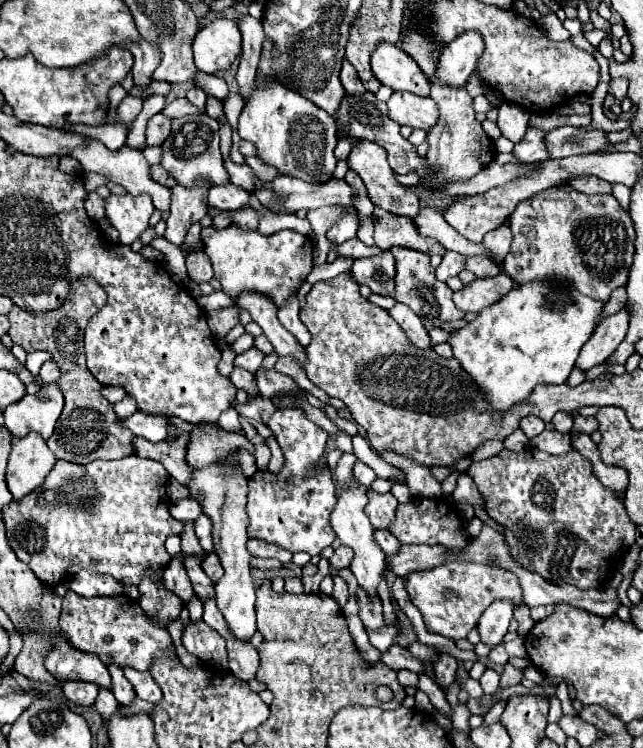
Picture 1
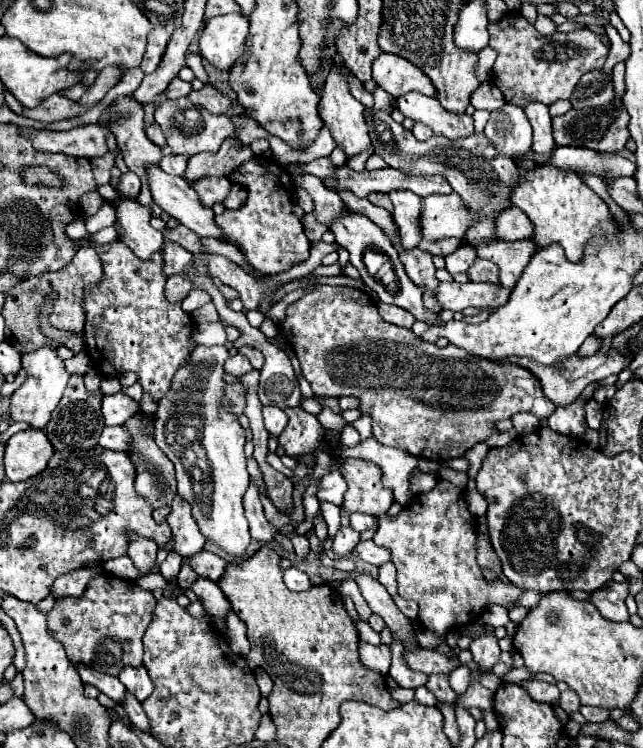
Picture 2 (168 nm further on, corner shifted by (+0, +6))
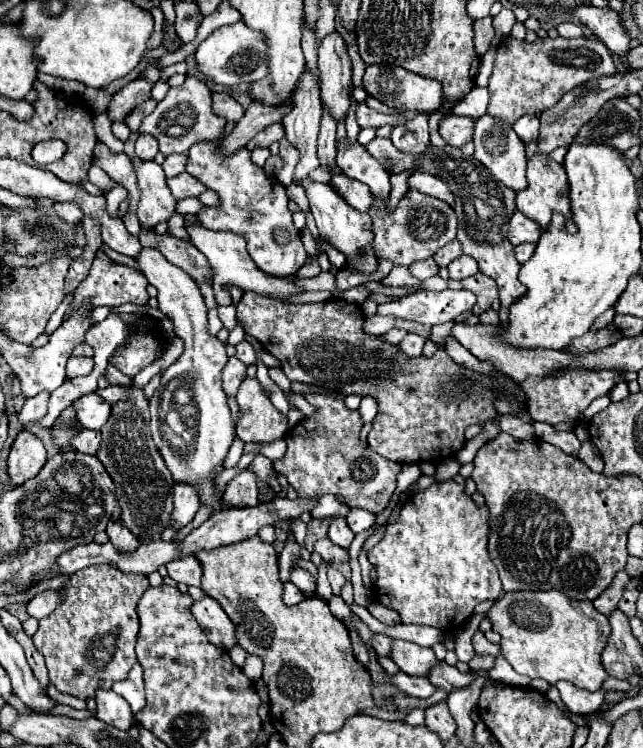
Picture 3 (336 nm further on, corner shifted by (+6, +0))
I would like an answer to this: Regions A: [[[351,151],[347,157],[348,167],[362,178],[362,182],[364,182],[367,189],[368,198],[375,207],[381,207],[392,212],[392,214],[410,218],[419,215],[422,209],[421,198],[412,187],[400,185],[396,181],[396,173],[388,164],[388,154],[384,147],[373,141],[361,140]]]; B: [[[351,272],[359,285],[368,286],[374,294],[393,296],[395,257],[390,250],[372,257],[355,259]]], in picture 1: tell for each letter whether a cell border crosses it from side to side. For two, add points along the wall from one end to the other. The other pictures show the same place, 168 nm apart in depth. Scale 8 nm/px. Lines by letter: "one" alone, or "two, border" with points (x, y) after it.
A: one
B: one

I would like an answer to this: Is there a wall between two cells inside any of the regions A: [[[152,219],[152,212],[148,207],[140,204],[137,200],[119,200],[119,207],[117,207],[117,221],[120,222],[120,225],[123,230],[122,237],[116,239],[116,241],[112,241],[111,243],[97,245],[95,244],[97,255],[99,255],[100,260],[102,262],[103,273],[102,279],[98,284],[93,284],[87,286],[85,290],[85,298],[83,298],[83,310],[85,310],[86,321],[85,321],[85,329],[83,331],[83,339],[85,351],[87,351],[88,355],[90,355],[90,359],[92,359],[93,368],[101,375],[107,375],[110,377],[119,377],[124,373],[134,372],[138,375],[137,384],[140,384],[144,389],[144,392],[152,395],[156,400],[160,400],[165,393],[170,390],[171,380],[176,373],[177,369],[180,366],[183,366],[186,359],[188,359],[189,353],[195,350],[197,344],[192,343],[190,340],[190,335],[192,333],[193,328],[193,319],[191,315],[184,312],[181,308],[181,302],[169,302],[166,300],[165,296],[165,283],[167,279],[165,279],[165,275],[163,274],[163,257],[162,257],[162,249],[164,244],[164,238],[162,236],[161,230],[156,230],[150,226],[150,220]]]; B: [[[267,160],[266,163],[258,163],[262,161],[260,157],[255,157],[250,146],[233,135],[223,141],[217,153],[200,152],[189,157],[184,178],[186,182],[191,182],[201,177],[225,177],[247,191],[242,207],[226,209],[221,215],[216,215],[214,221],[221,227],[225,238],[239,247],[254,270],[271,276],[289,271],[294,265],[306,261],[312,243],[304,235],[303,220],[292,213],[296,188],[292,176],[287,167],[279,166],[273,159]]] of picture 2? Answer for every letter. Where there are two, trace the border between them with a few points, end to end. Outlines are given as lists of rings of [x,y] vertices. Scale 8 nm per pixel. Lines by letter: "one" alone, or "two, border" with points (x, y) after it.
A: two, border (121, 238), (142, 260), (150, 259), (158, 251), (160, 252)
B: two, border (255, 157), (243, 161), (227, 177)

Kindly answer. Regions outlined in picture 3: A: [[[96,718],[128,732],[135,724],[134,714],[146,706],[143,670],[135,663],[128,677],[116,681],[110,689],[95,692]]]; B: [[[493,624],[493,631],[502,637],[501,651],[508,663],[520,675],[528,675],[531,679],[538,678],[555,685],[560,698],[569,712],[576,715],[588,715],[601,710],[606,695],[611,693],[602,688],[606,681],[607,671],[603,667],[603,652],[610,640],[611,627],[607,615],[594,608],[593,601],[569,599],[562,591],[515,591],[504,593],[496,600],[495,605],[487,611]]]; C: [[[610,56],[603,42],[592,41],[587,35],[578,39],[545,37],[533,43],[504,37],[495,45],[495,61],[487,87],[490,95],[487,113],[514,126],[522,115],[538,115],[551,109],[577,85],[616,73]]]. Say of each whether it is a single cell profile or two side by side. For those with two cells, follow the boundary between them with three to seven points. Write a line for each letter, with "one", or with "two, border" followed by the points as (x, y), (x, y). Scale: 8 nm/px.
A: two, border (111, 687), (125, 700), (133, 714)
B: two, border (554, 684), (558, 681), (569, 681), (577, 687), (588, 691), (595, 691), (601, 688)
C: one

